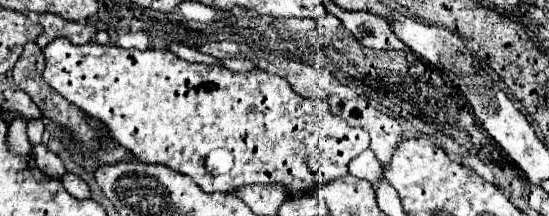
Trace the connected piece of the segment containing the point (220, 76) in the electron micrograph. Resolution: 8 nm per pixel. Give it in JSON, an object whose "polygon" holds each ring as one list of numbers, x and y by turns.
{"polygon":[[58,39,54,43,50,43,44,49,44,57,46,57,46,69,44,69,44,81,54,87,62,97,66,97,70,103,74,103,76,107,84,109,88,115,98,117,102,123,106,123,106,127,110,129,110,133,114,135,114,139,130,149,134,153,136,159,144,161,144,163,162,163,182,175,188,175,194,179,194,183,204,191,204,193,228,193,232,189,238,189,242,185,250,185,250,183,282,183,286,187,290,187,290,195,292,197,300,197,300,195,310,195,314,193,314,185,322,185,326,181,332,181,336,177,342,177,348,173,348,163,358,157,364,149,368,149,370,145,370,135,362,129,362,127,352,127,346,119,338,117,336,113,332,113,330,105,326,101,318,101,318,99,306,99,300,97,292,91,290,83,278,75,272,75,264,69,252,69,246,73,238,73,238,71,230,71,226,67,218,67,218,65,204,65,204,63,188,63,180,57,176,57,174,53,166,51,166,49,120,49,116,45,98,45,98,43,86,43,86,45,72,45,66,39]]}

